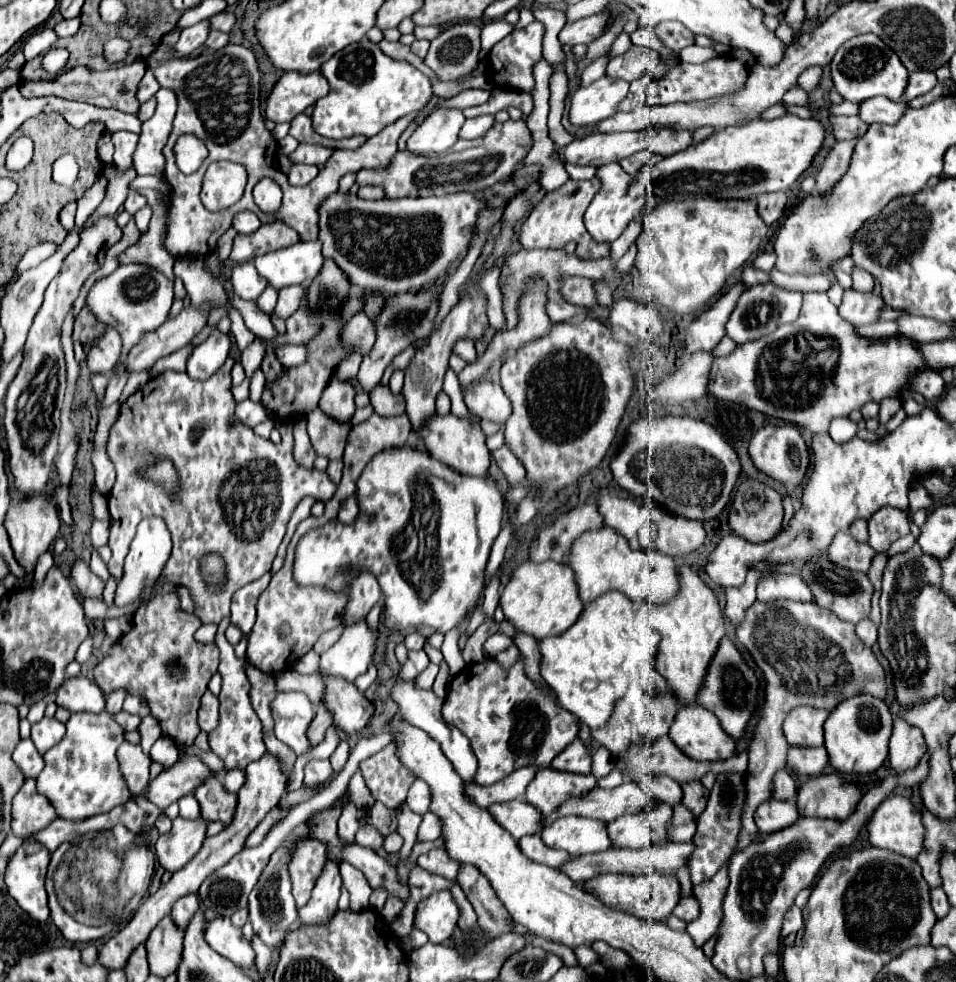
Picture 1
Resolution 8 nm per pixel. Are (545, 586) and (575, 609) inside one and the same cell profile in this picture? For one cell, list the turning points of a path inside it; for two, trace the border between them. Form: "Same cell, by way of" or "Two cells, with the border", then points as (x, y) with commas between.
Same cell, by way of (563, 598)

